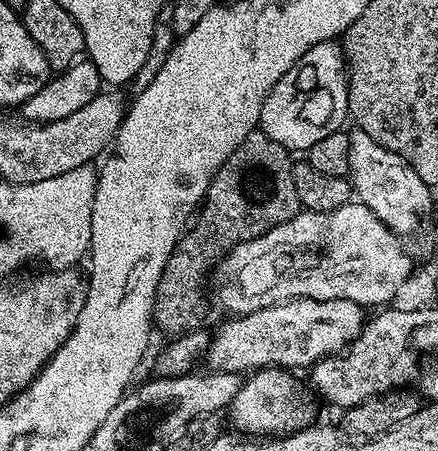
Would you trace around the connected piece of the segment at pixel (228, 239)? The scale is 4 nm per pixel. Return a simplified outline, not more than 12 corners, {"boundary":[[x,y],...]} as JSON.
{"boundary":[[261,129],[220,165],[156,285],[153,326],[201,328],[206,279],[299,210]]}

